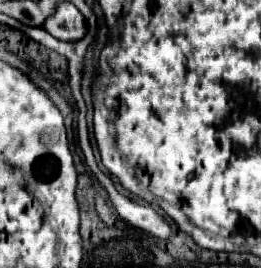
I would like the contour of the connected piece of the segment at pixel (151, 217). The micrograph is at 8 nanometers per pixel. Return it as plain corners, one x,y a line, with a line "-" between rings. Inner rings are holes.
79,142
79,146
81,146
83,154
85,154
85,162
87,162
89,170
97,176
97,180
99,180
99,182
105,186
105,190
109,192
109,198
111,198
111,202
113,202
113,206
115,206
119,218
125,220
125,222
129,222
131,226
135,226
135,228
139,228
139,230
145,230
145,232
151,234
151,236
157,236
157,238
161,238
161,240
167,240
169,234
171,234
171,226
169,226
169,222
167,222
167,216
165,216
159,208
153,208
151,204
145,206
143,202
131,200
129,196
121,194
121,192
115,188
113,180
111,180
107,174
99,172
97,160
95,160
95,156
93,156
93,152
91,152
91,144
81,144
81,142

